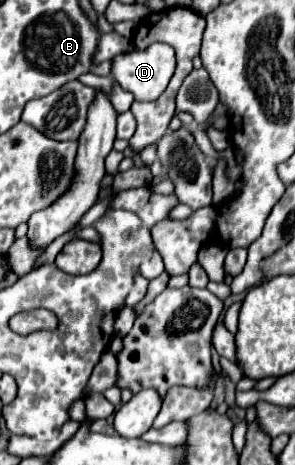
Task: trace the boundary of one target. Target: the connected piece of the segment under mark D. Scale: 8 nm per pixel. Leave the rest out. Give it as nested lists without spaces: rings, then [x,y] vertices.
[[[150,44],[146,50],[132,50],[112,58],[112,78],[128,92],[134,94],[136,100],[158,100],[158,96],[166,90],[166,84],[174,76],[174,48],[170,44]]]

